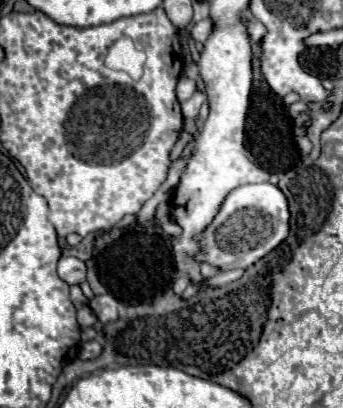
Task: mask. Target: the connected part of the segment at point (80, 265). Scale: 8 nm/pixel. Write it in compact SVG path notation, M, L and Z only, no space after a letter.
M61 256L59 264L57 264L57 272L59 276L67 282L67 284L79 284L85 280L85 262L73 258L73 256Z

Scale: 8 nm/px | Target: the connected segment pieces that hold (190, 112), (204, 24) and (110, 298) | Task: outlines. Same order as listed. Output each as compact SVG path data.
M195 90L195 94L183 104L183 116L189 116L189 118L195 118L199 114L199 108L201 104L207 102L207 92L205 90Z
M201 20L201 22L197 22L197 24L191 26L189 36L193 40L197 40L197 42L205 42L207 36L209 36L209 32L211 32L211 20Z
M113 294L93 296L89 300L89 308L95 312L99 322L111 322L117 318L117 298Z

